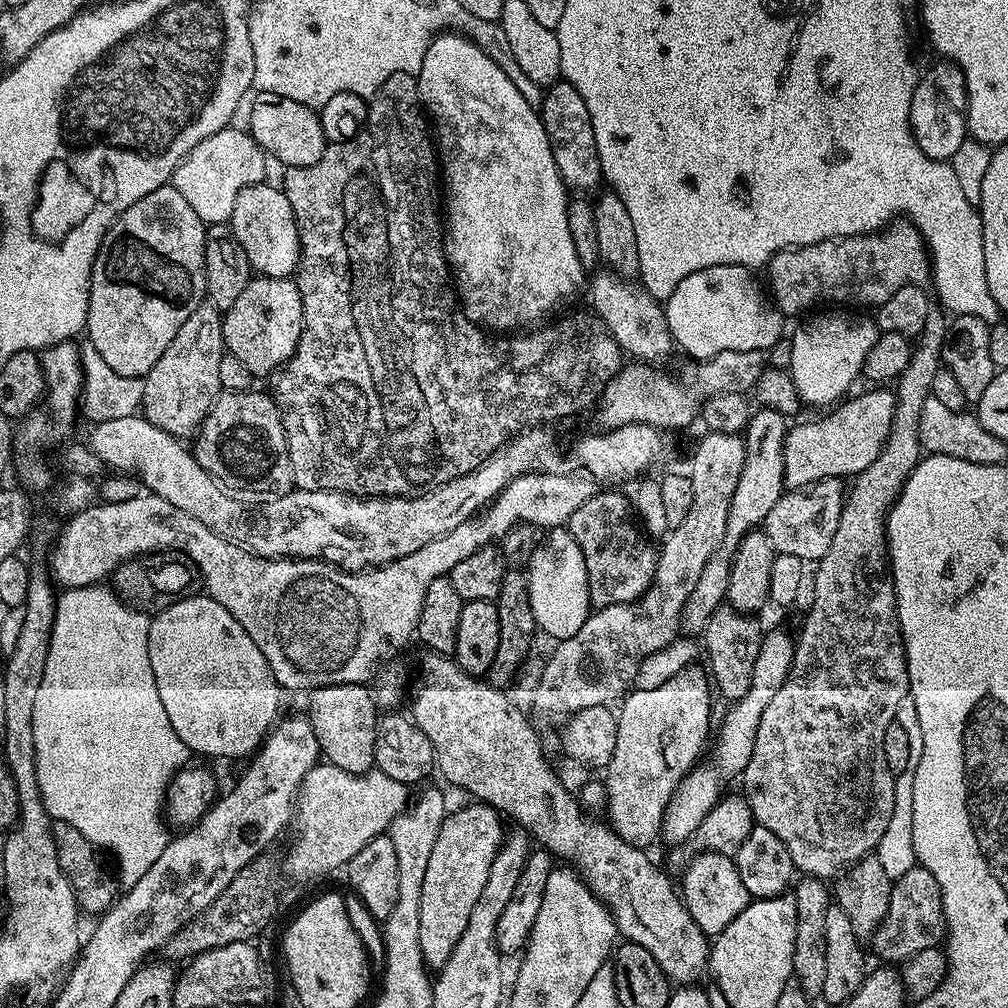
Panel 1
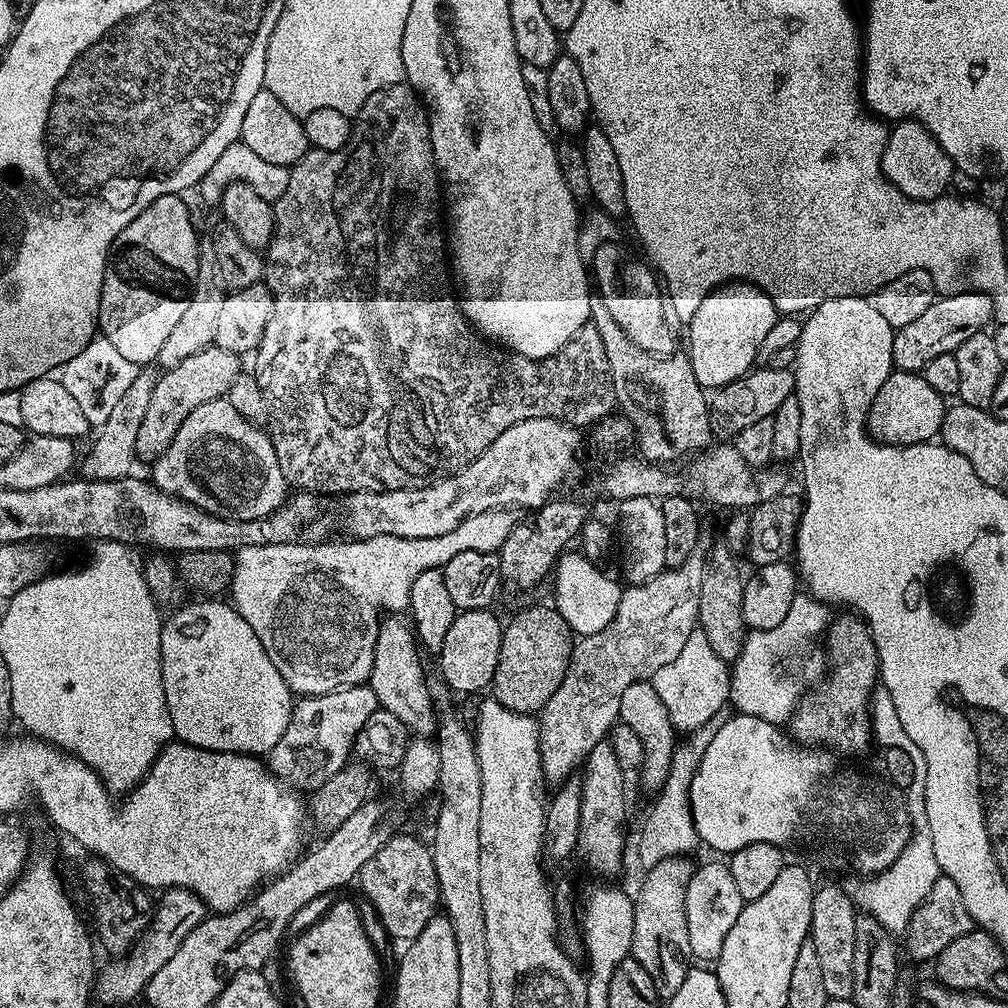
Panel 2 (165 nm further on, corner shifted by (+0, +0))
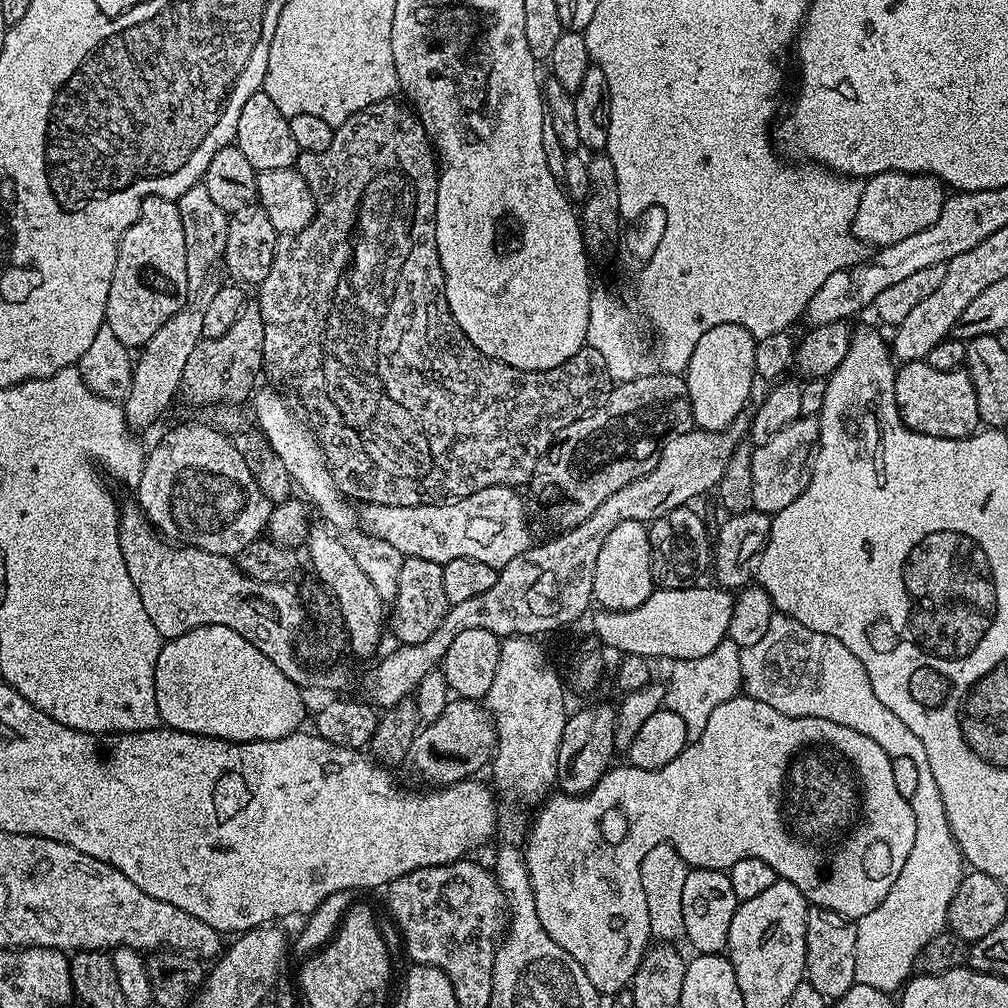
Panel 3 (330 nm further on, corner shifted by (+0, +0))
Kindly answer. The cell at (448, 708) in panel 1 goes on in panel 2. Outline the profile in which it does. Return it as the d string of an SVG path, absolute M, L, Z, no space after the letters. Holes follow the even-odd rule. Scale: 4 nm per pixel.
M388 614L383 617L378 630L376 645L374 646L374 666L372 672L368 675L366 683L368 687L374 690L383 711L394 714L394 718L398 718L398 722L402 722L413 733L432 734L436 731L438 711L436 712L435 706L432 705L432 692L428 689L428 680L424 677L423 666L420 665L421 649L414 639L413 629L405 621L404 625L400 620L403 619L396 614Z

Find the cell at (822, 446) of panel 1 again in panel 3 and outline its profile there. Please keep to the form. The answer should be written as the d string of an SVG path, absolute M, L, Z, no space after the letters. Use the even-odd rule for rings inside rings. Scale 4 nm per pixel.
M927 359L909 360L897 367L894 394L902 422L911 432L943 440L960 440L981 427L974 382L970 382L967 371L934 370Z

